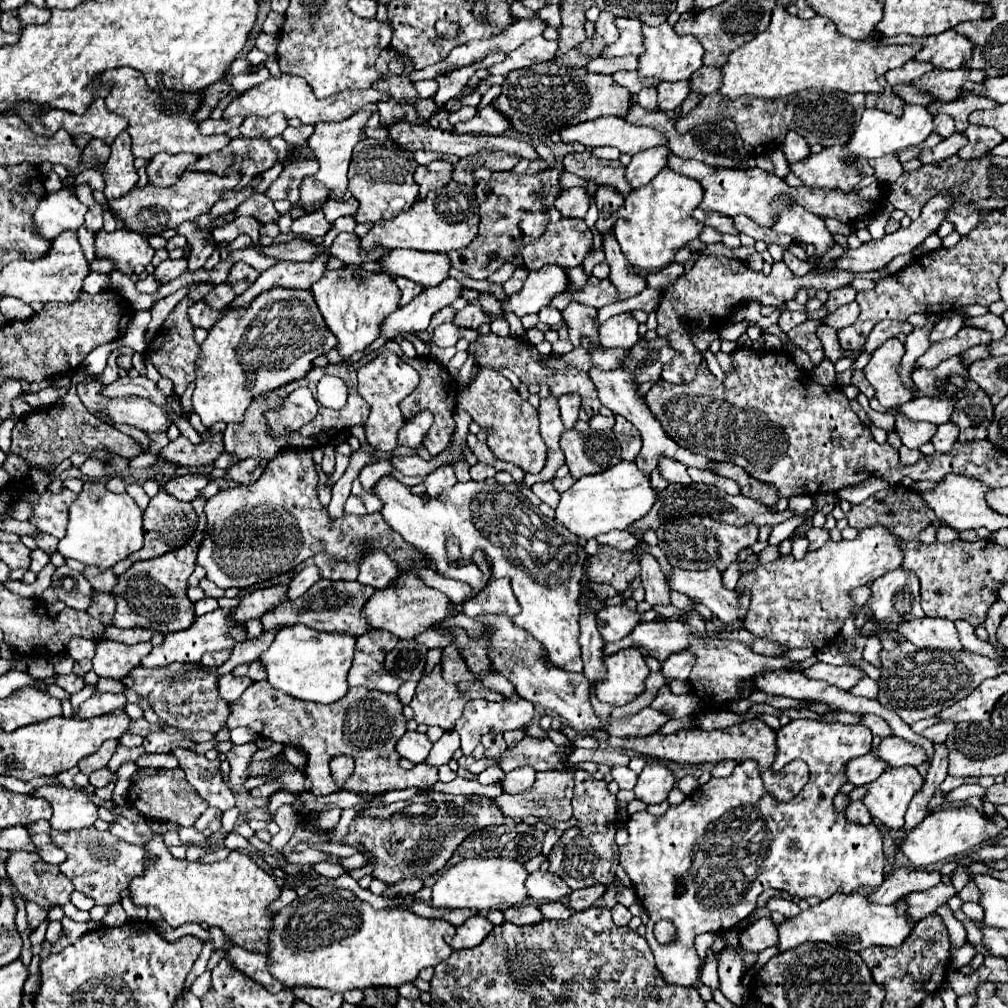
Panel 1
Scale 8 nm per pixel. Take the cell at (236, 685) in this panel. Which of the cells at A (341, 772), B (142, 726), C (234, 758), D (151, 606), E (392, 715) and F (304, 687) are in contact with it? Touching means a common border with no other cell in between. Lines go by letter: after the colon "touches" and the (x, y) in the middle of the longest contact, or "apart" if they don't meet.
A: apart
B: apart
C: apart
D: apart
E: touches (241, 694)
F: apart

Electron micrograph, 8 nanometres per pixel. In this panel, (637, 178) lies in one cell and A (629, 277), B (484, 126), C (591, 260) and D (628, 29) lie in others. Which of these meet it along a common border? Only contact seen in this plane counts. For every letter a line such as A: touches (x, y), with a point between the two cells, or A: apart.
A: apart
B: apart
C: apart
D: apart

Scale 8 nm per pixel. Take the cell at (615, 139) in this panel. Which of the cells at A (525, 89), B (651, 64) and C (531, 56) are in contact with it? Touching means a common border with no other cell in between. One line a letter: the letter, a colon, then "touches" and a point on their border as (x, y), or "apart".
A: touches (589, 120)
B: apart
C: apart

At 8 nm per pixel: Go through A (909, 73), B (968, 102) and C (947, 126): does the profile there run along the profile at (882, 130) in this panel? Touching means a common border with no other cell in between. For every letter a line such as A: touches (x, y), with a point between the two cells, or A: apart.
A: apart
B: touches (928, 111)
C: touches (932, 124)

